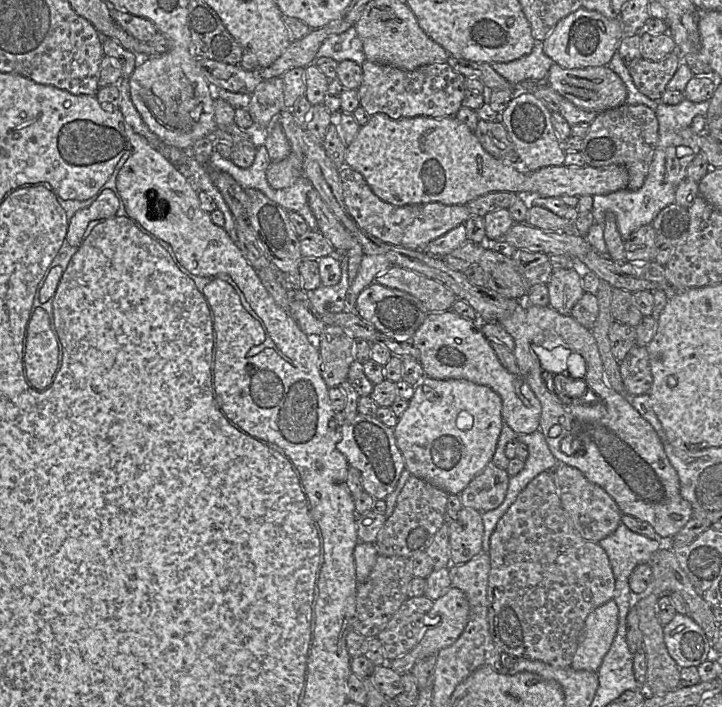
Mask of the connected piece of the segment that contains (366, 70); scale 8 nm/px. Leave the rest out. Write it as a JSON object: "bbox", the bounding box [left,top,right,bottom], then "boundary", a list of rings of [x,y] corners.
{"bbox":[356,61,466,119],"boundary":[[[364,61],[361,65],[362,80],[356,89],[359,106],[368,116],[385,113],[393,119],[403,117],[455,116],[462,107],[466,90],[465,77],[454,71],[447,63],[433,63],[414,70]]]}

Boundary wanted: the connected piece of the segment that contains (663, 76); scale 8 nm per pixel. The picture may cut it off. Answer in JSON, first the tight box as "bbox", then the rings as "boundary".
{"bbox":[629,52,682,101],"boundary":[[[672,52],[659,61],[639,59],[634,65],[629,65],[629,71],[636,88],[651,100],[659,101],[666,90],[666,85],[675,74],[678,66],[682,63],[679,52]]]}

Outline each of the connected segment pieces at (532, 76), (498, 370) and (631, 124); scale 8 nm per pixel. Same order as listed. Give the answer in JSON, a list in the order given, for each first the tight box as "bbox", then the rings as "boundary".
[{"bbox":[489,42,555,86],"boundary":[[[536,42],[532,51],[519,59],[489,64],[512,86],[518,86],[526,80],[547,83],[547,75],[553,63],[555,62],[544,53],[542,42]]]},{"bbox":[411,312,541,434],"boundary":[[[453,312],[428,313],[414,333],[411,342],[419,350],[419,362],[424,376],[433,379],[464,379],[485,385],[494,390],[502,400],[502,419],[516,434],[531,434],[540,427],[541,404],[529,384],[519,375],[510,373],[499,361],[490,341],[479,329],[479,320],[470,320]]]},{"bbox":[582,104,658,190],"boundary":[[[623,104],[596,115],[583,138],[582,154],[586,165],[606,167],[620,165],[628,172],[626,189],[638,190],[644,183],[658,143],[658,121],[655,111],[649,107]]]}]

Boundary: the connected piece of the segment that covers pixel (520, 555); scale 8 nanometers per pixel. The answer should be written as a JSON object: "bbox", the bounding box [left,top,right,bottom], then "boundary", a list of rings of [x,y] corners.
{"bbox":[487,471,615,668],"boundary":[[[553,471],[540,473],[517,495],[490,536],[488,554],[487,616],[497,647],[515,658],[541,661],[559,668],[570,667],[587,616],[613,599],[615,578],[605,550],[599,543],[585,540],[567,516]]]}

